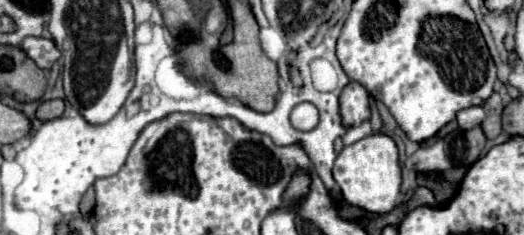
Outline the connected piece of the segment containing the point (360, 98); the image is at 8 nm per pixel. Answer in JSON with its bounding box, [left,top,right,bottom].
[340,82,370,126]

